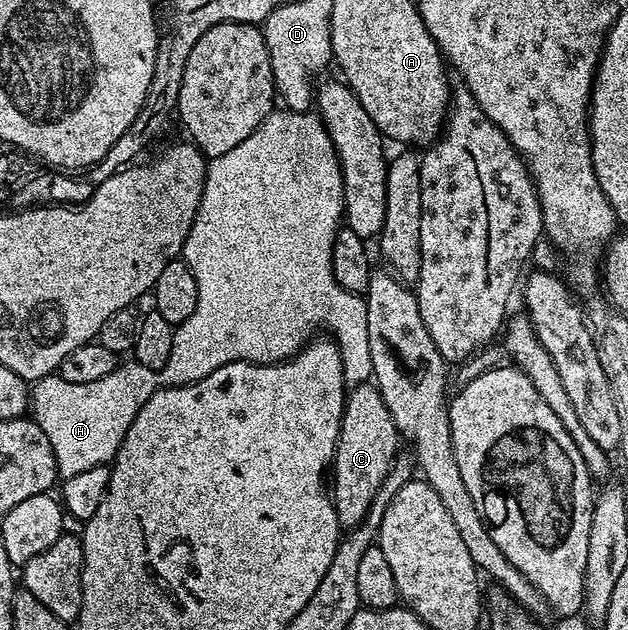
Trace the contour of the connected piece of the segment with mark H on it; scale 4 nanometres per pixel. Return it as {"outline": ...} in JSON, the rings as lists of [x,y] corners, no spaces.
{"outline":[[[275,110],[269,116],[266,116],[264,122],[260,122],[260,126],[256,126],[256,130],[252,130],[252,134],[248,134],[248,138],[244,138],[244,142],[240,142],[240,146],[232,146],[232,150],[228,150],[228,154],[215,156],[207,163],[200,206],[196,210],[196,218],[192,222],[190,233],[184,242],[180,257],[188,266],[188,270],[192,270],[192,278],[196,278],[196,290],[198,291],[196,310],[192,314],[192,318],[184,318],[184,322],[175,327],[174,337],[172,338],[172,354],[168,354],[166,365],[154,371],[137,362],[129,362],[130,364],[122,362],[112,370],[112,374],[108,374],[96,382],[80,382],[79,384],[64,382],[64,378],[60,378],[57,374],[51,374],[33,381],[29,411],[32,413],[33,421],[48,436],[52,453],[55,454],[55,466],[59,477],[75,476],[81,472],[92,470],[101,464],[109,465],[128,434],[128,426],[132,426],[136,414],[140,414],[140,406],[144,406],[144,402],[148,402],[148,398],[158,387],[175,388],[181,384],[200,382],[200,378],[208,378],[208,374],[212,374],[212,370],[220,370],[220,366],[228,366],[237,360],[247,360],[253,364],[278,364],[282,360],[289,360],[290,357],[296,355],[300,349],[311,342],[315,335],[313,332],[317,328],[327,328],[331,332],[327,333],[338,345],[347,385],[364,384],[373,377],[372,354],[368,350],[366,301],[363,297],[344,290],[332,274],[332,246],[338,229],[344,220],[342,211],[344,182],[342,181],[342,168],[338,164],[338,155],[334,149],[334,143],[328,134],[328,130],[322,125],[321,116],[317,114],[287,114],[285,111],[282,111],[283,113],[281,111]]]}

